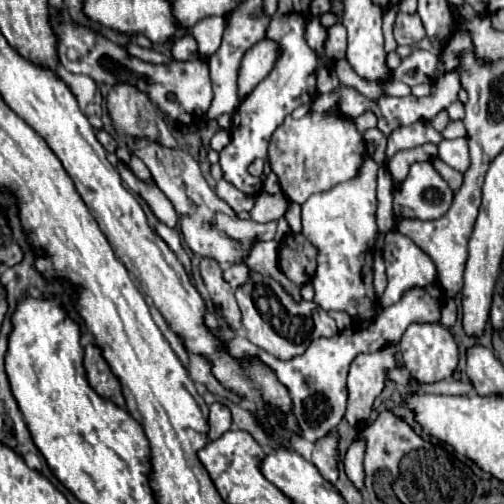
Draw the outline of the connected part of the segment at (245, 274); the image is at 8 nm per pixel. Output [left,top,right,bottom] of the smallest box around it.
[223,264,249,288]

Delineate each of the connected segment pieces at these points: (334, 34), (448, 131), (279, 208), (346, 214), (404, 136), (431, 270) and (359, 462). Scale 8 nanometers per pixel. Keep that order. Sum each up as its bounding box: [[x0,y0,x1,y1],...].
[[323,22,347,62],[441,120,465,138],[251,192,289,222],[301,156,379,320],[385,122,443,160],[379,230,437,304],[345,440,365,490]]

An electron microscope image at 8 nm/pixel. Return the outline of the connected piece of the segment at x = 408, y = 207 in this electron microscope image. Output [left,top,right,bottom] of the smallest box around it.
[393,162,453,220]

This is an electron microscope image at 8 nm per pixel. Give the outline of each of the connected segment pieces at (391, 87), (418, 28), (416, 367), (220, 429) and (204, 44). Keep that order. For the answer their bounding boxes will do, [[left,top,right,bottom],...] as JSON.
[[383,80,411,96],[393,12,425,46],[399,324,459,384],[209,402,231,440],[191,18,225,58]]

